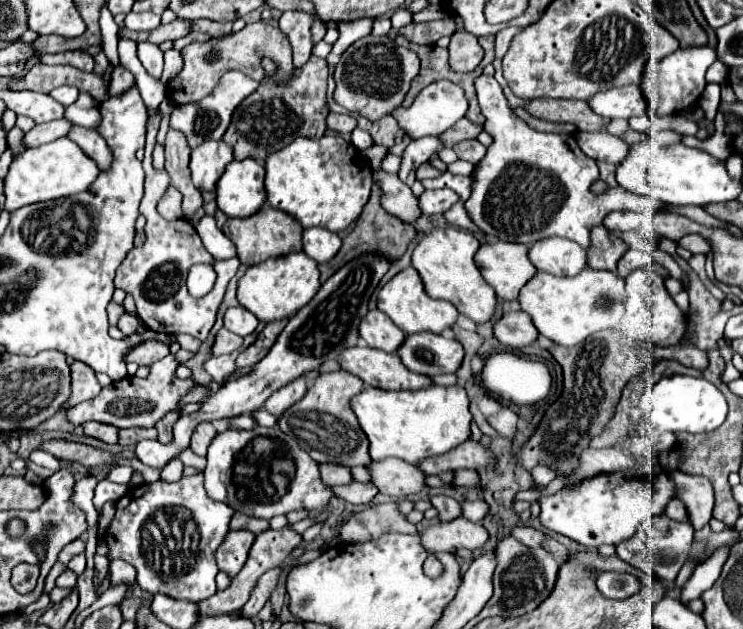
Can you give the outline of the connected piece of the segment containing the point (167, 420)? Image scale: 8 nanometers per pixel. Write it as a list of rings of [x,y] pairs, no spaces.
[[[168,413],[164,419],[158,421],[156,429],[158,429],[158,441],[160,443],[168,443],[170,437],[174,437],[172,435],[172,427],[174,427],[174,421],[176,419],[178,419],[178,413]]]

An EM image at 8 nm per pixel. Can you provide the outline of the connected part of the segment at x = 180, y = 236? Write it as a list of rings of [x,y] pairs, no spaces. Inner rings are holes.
[[[160,115],[158,117],[148,117],[148,135],[146,135],[146,153],[144,153],[144,171],[146,171],[146,183],[144,183],[144,199],[140,203],[140,213],[146,217],[146,241],[142,247],[134,247],[126,259],[122,261],[122,265],[116,271],[116,287],[124,289],[126,293],[132,293],[136,299],[136,309],[138,309],[138,317],[144,321],[144,325],[152,331],[158,333],[168,333],[168,335],[176,335],[176,333],[188,333],[200,341],[206,341],[214,321],[216,321],[216,313],[218,307],[222,303],[224,291],[228,281],[236,275],[240,261],[238,259],[226,259],[226,261],[216,261],[214,257],[210,257],[210,253],[206,253],[206,247],[202,245],[196,229],[186,221],[186,219],[178,219],[178,221],[166,221],[158,211],[156,205],[158,201],[164,197],[166,189],[170,187],[170,177],[166,171],[158,171],[152,165],[152,149],[156,143],[156,133],[158,133],[158,125],[160,125]],[[194,263],[212,263],[218,279],[214,289],[202,297],[202,299],[194,299],[188,289],[186,289],[186,269]]]

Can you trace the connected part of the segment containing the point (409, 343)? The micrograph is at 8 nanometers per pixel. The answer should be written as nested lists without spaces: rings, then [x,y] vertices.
[[[426,331],[408,335],[398,355],[410,371],[434,377],[456,373],[464,361],[464,347],[454,337]]]

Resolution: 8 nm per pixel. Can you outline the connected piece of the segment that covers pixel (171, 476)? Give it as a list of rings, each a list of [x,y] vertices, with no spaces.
[[[176,457],[174,461],[170,461],[164,469],[162,469],[162,479],[166,479],[166,481],[178,481],[180,477],[182,477],[182,469],[184,469],[184,465],[182,465],[182,461]]]

